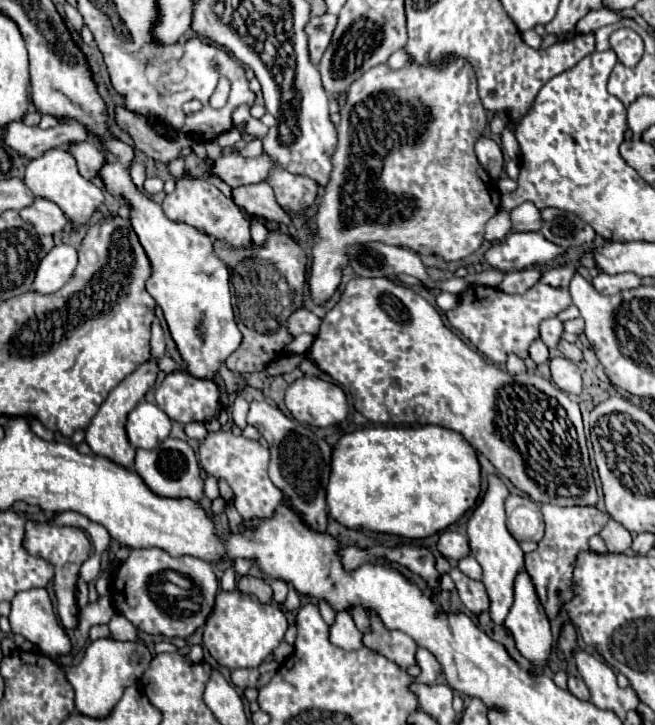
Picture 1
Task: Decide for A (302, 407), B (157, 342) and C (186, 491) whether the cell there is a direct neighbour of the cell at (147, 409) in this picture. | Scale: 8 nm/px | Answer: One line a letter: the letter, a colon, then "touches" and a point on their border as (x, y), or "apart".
A: apart
B: apart
C: touches (152, 447)

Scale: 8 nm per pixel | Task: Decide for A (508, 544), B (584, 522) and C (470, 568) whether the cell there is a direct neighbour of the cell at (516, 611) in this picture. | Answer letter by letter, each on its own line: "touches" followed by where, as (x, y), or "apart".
A: touches (513, 594)
B: touches (537, 593)
C: apart

